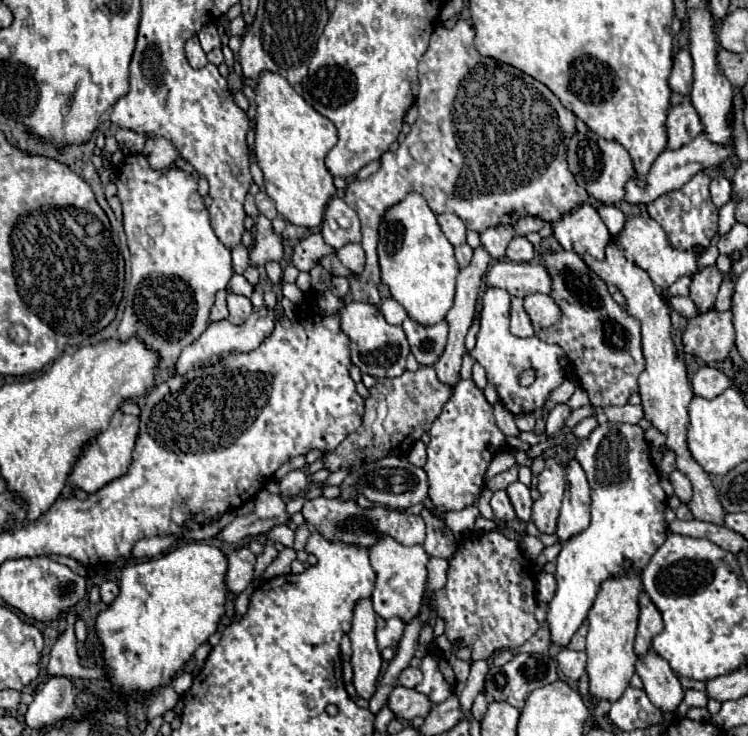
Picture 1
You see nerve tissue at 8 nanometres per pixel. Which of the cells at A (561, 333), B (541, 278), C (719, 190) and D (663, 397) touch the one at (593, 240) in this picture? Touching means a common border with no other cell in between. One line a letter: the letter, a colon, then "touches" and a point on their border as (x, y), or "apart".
A: touches (573, 252)
B: apart
C: apart
D: touches (598, 258)

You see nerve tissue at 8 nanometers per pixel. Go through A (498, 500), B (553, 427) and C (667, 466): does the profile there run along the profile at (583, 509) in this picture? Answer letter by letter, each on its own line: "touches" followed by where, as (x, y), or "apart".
A: apart
B: apart
C: apart

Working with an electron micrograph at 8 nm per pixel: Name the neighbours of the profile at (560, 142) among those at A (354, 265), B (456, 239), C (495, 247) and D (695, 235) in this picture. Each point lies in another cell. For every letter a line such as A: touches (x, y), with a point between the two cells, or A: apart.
A: touches (364, 262)
B: touches (457, 216)
C: touches (495, 225)
D: apart

